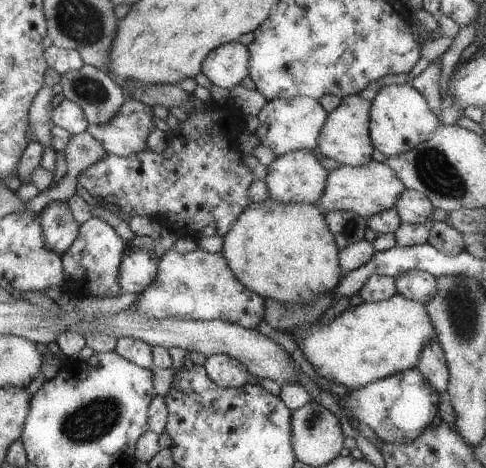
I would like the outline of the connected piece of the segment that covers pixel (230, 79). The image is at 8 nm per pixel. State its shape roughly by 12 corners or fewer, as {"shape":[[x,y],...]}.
{"shape":[[239,41],[204,57],[200,71],[230,90],[248,77],[250,52]]}

